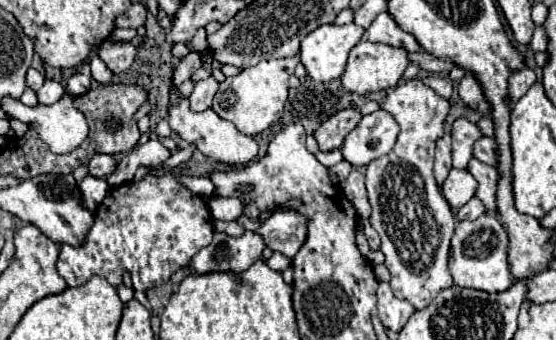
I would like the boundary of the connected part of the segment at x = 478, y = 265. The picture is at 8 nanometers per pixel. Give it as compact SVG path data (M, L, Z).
M482 215L476 221L460 221L452 235L452 249L448 261L454 285L480 289L486 293L506 291L514 279L508 263L508 233L494 215Z

